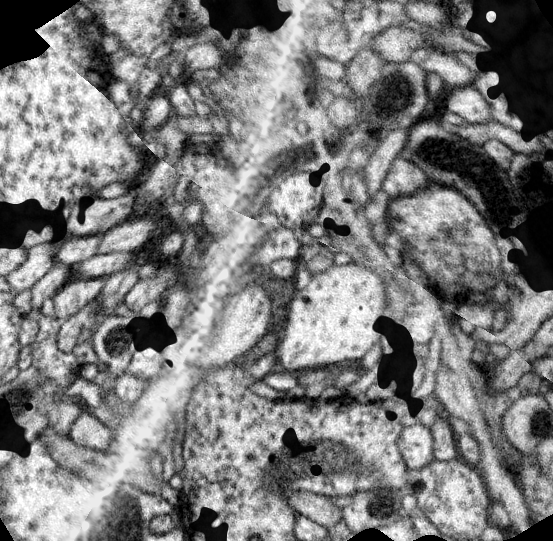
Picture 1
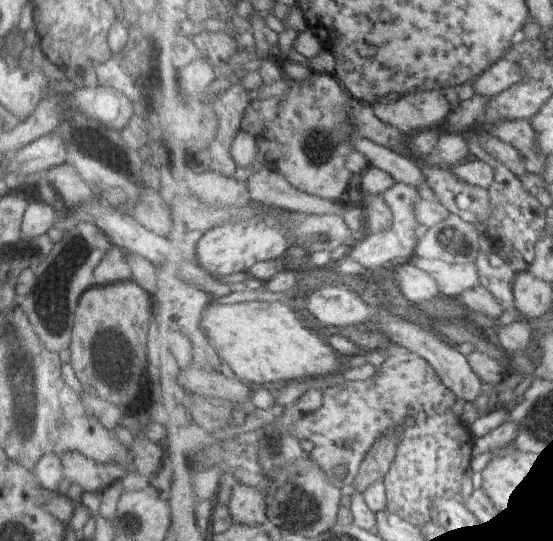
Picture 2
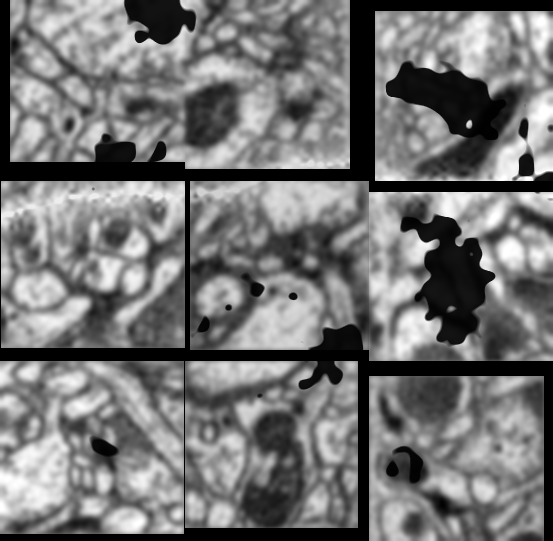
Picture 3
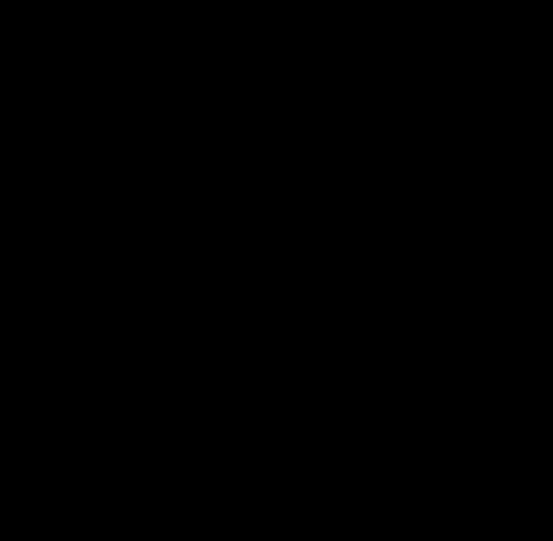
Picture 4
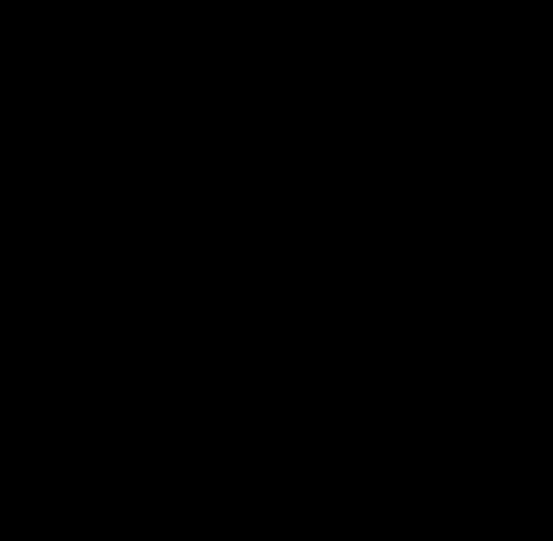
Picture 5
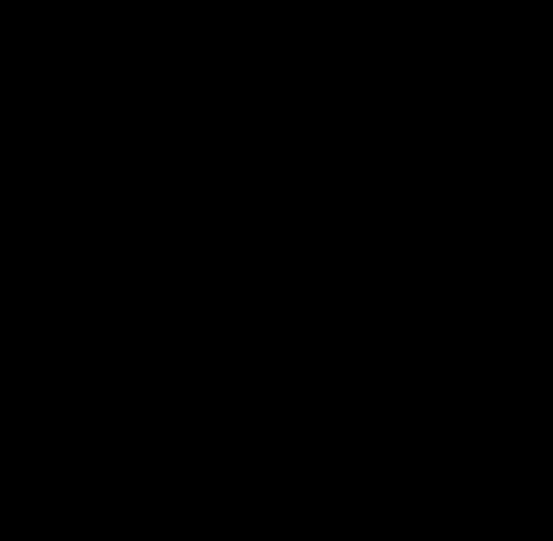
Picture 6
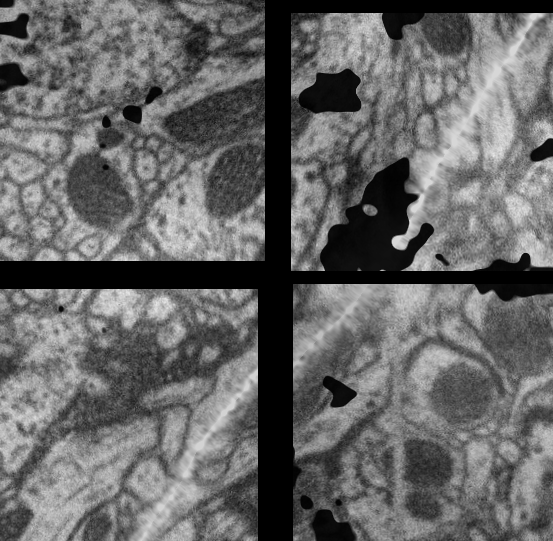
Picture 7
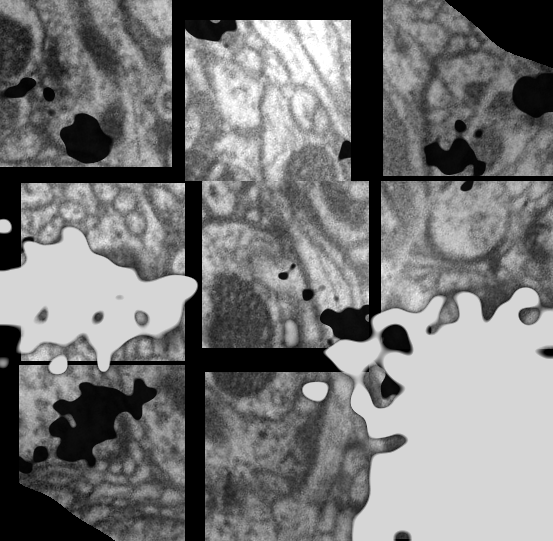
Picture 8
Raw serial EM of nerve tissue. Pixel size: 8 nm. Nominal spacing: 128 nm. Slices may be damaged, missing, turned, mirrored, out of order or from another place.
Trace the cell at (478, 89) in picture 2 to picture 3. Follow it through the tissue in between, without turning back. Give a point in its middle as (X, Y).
(41, 61)

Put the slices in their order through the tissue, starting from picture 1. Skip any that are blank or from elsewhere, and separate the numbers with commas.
1, 2, 3, 7, 8

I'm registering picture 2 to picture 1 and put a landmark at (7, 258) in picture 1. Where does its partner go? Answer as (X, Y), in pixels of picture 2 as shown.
(508, 96)

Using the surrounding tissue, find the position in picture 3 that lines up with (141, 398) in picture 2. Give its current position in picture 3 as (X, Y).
(400, 414)

